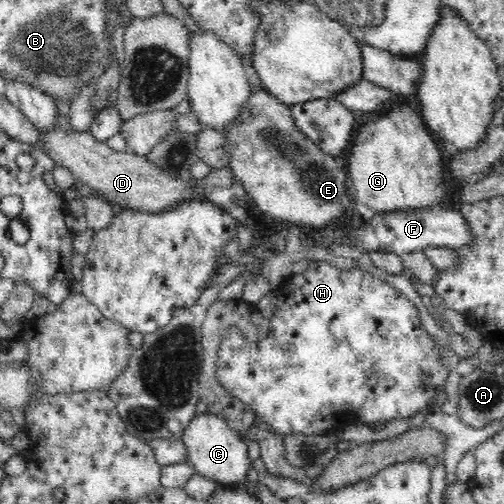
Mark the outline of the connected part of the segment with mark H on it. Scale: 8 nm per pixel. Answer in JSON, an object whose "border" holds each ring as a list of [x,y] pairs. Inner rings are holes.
{"border":[[[312,261],[309,267],[302,273],[291,275],[288,277],[281,285],[279,285],[275,290],[274,294],[276,295],[276,311],[270,318],[270,330],[269,335],[258,341],[248,341],[246,338],[243,338],[243,331],[238,327],[226,327],[222,330],[222,340],[220,340],[220,344],[218,344],[218,360],[216,360],[216,372],[214,372],[214,377],[216,377],[216,381],[226,389],[226,392],[232,396],[234,399],[238,399],[242,401],[242,403],[248,405],[252,411],[254,411],[254,422],[252,422],[252,427],[266,427],[270,433],[274,433],[274,435],[280,435],[284,437],[284,440],[287,436],[294,435],[315,435],[315,434],[325,434],[330,430],[342,430],[348,424],[356,424],[356,423],[364,423],[366,426],[372,422],[382,422],[382,420],[394,420],[394,418],[410,418],[410,416],[414,416],[420,410],[424,410],[426,406],[430,406],[430,411],[433,409],[436,398],[436,386],[444,386],[444,382],[446,382],[446,374],[448,371],[444,369],[444,364],[440,359],[440,352],[436,347],[436,344],[432,341],[433,337],[424,329],[419,320],[419,312],[415,305],[404,295],[400,293],[396,288],[388,285],[387,282],[382,279],[375,278],[371,273],[365,271],[364,269],[340,269],[339,267],[330,266],[325,261]]]}

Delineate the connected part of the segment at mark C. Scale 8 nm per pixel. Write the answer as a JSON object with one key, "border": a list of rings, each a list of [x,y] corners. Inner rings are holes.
{"border":[[[206,411],[201,414],[194,414],[188,426],[184,428],[181,437],[184,447],[190,458],[195,472],[215,483],[225,486],[239,486],[247,478],[247,474],[253,473],[252,462],[248,458],[248,446],[237,431],[230,428],[228,423],[217,414]]]}

